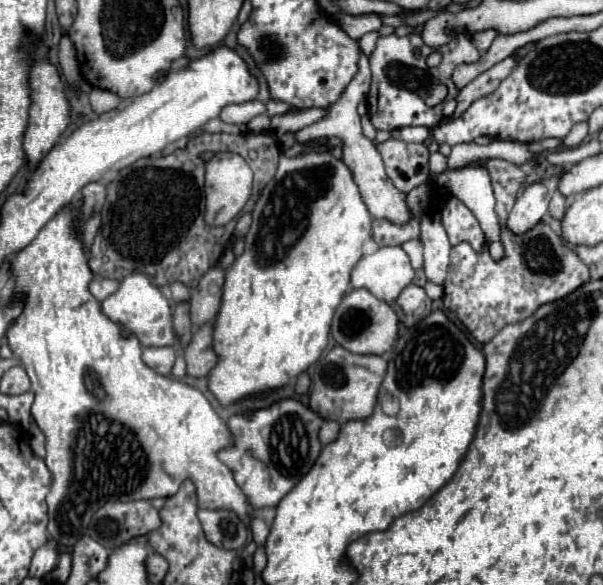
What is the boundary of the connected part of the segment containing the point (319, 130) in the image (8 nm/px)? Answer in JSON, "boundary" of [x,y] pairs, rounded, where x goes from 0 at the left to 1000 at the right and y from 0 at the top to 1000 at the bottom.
{"boundary":[[[597,91],[594,125],[580,138],[580,145],[567,156],[561,173],[554,173],[551,179],[541,183],[537,203],[494,224],[494,241],[511,241],[517,234],[537,234],[537,231],[561,234],[567,241],[567,258],[570,258],[567,272],[570,272],[574,285],[584,292],[587,309],[590,309],[590,316],[600,330],[600,340],[604,340],[610,361],[617,364],[617,371],[647,374],[650,381],[673,381],[673,374],[680,374],[680,361],[673,361],[673,344],[670,344],[673,333],[647,313],[647,306],[640,303],[640,292],[633,292],[633,272],[630,272],[620,244],[614,238],[607,238],[597,221],[597,197],[590,190],[590,183],[607,166],[610,152],[614,152],[614,111],[610,111],[610,97],[604,91]]]}

